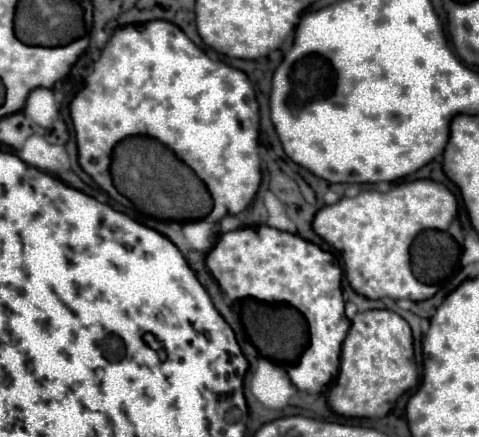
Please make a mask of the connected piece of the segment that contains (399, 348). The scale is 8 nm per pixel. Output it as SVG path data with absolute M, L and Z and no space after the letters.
M392 310L356 314L342 344L342 368L336 384L330 388L330 408L350 418L382 418L394 408L398 398L416 384L418 368L414 362L410 324Z

